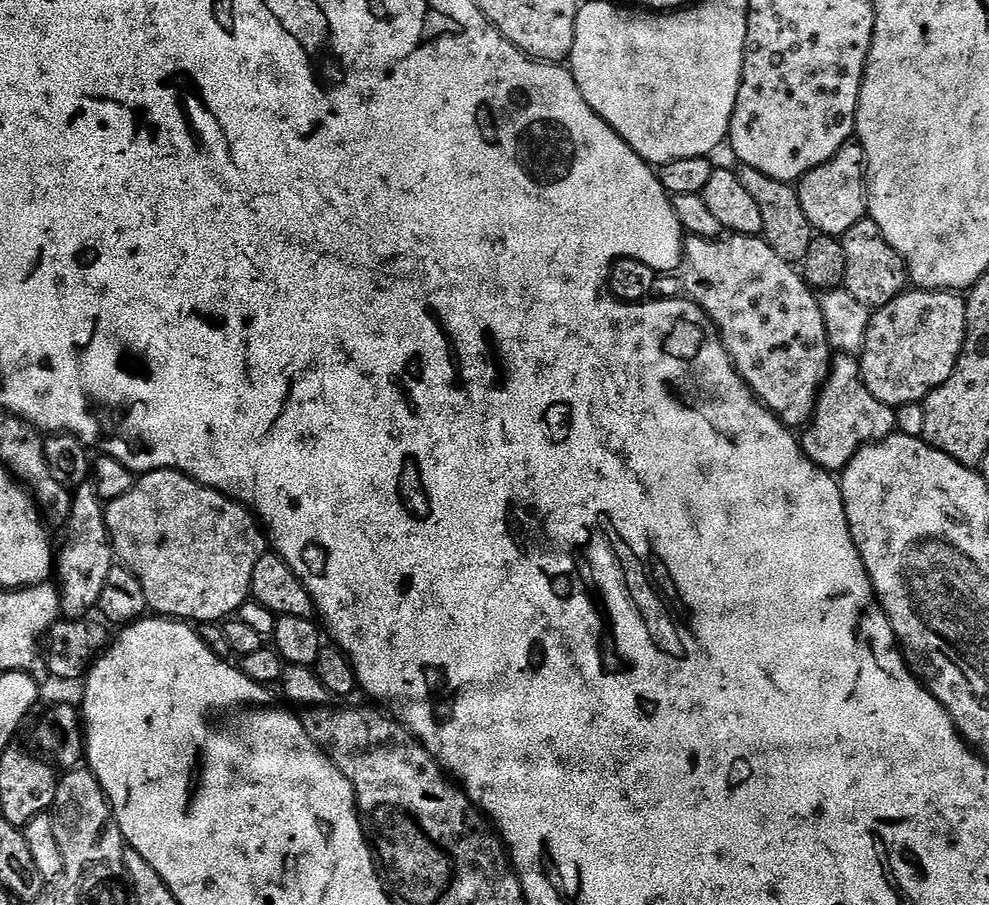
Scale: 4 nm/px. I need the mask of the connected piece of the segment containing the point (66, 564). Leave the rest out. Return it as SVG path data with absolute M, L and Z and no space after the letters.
M88 486L74 492L68 510L68 533L54 560L54 580L60 593L60 612L64 616L84 616L100 603L102 590L114 570L114 553L104 521L106 508L95 487Z

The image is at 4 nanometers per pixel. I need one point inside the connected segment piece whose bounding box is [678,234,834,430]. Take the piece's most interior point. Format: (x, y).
(769, 320)

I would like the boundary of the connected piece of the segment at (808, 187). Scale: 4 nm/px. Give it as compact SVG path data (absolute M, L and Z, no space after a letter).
M859 142L844 144L834 158L804 175L795 189L798 202L802 202L802 214L806 214L813 230L821 236L843 237L854 222L865 219L868 210L862 146Z

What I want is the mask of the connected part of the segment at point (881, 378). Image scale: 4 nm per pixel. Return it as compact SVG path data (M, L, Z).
M905 290L886 306L871 313L864 348L858 353L860 379L866 390L892 409L903 404L919 404L930 395L954 370L964 345L966 334L965 297L947 290Z

